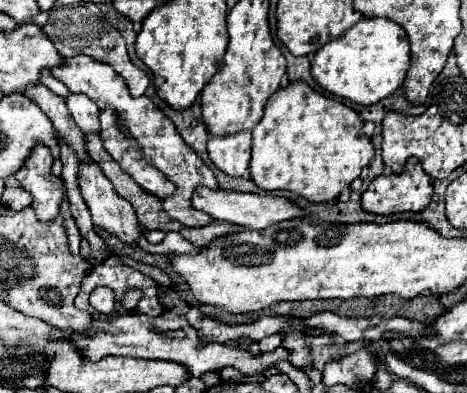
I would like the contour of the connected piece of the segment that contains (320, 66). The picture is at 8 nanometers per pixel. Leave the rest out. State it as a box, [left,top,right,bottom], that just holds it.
[311,19,409,105]

